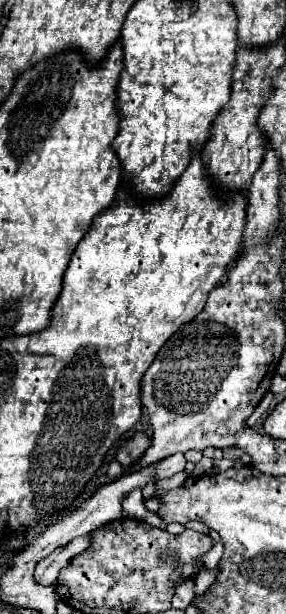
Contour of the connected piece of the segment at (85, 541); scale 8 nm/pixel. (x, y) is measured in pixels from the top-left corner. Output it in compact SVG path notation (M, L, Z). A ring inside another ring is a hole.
M91 533L75 537L73 541L69 541L65 547L57 547L49 557L41 559L35 567L35 581L41 585L55 585L57 583L57 575L63 567L67 567L67 561L73 559L75 555L83 553L83 549L87 549L91 545Z

